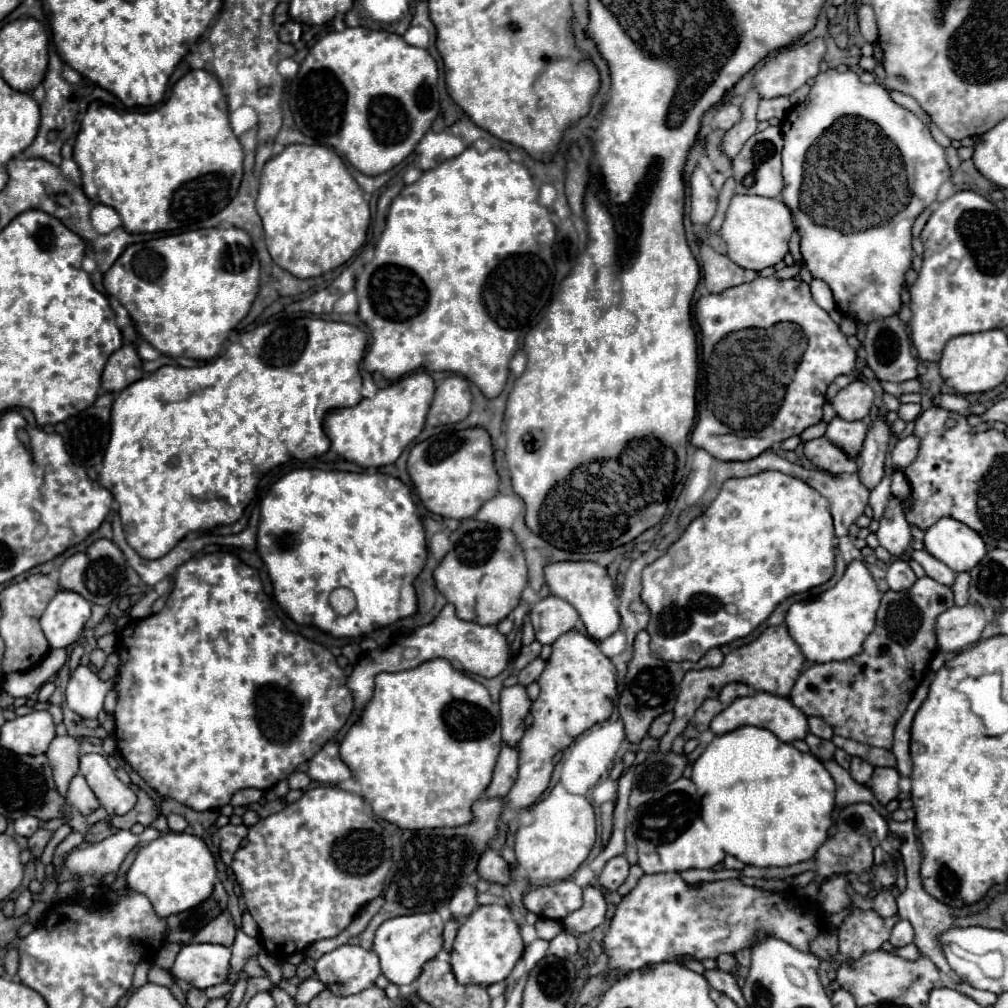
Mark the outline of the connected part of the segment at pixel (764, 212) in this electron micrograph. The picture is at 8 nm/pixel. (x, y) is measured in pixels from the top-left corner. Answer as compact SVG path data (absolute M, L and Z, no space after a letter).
M735 195L731 199L719 235L727 243L727 255L731 261L735 261L743 269L763 271L783 261L783 257L787 255L787 243L793 229L795 227L791 211L783 201L753 195Z

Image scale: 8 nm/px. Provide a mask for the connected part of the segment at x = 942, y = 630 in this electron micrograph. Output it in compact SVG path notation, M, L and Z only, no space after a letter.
M977 605L951 607L935 621L937 649L941 653L959 653L979 641L985 627L985 609Z

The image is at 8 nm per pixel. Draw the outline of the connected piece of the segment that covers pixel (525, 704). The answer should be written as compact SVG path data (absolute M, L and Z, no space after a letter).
M523 685L505 687L501 691L501 731L503 741L509 745L517 745L525 733L525 715L531 709L531 699Z

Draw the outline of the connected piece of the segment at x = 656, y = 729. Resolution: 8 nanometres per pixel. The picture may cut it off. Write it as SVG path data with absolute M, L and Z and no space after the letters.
M663 713L663 715L659 715L653 723L651 723L651 727L649 727L649 735L651 737L663 737L665 735L665 731L667 731L667 727L669 727L669 723L671 723L671 719L673 719L673 713Z

